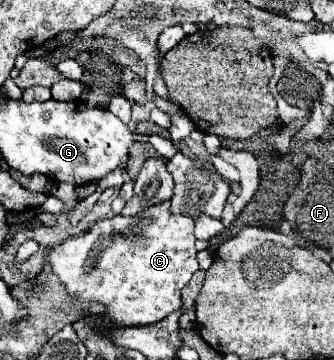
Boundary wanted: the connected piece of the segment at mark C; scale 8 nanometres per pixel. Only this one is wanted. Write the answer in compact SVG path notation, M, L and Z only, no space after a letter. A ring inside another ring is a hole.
M166 200L166 202L154 204L152 208L146 208L146 210L140 212L138 216L114 216L112 220L100 220L100 222L96 222L88 232L84 232L84 234L80 234L80 236L72 236L72 238L68 238L66 242L50 248L50 250L48 250L48 262L50 262L52 270L54 270L54 274L58 276L58 280L64 284L64 288L66 288L66 292L68 292L68 296L70 296L72 300L76 300L76 302L80 302L80 304L84 304L84 306L104 304L104 312L102 312L100 316L105 316L103 318L106 321L110 321L113 326L146 326L146 324L156 324L156 322L160 322L164 316L180 310L180 306L182 306L182 298L180 298L180 296L182 296L182 288L190 282L190 278L194 276L194 272L200 270L198 260L196 260L194 242L196 242L196 238L194 238L194 220L192 220L190 216L176 216L176 214L172 214L172 212L170 212L170 200Z

